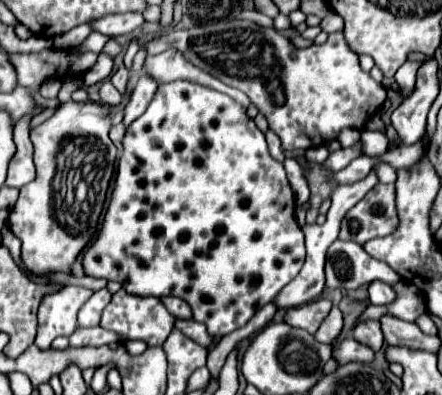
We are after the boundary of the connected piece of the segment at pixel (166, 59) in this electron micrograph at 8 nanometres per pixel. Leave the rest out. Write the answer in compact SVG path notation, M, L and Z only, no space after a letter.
M165 50L157 56L147 56L145 60L145 70L149 76L153 76L157 82L173 82L173 80L189 80L201 86L209 86L217 92L223 92L227 96L231 96L235 102L239 102L243 108L249 106L249 98L245 94L241 94L239 90L223 84L221 80L217 80L215 76L203 72L201 68L193 66L189 60L185 60L185 56L181 52L175 50Z

